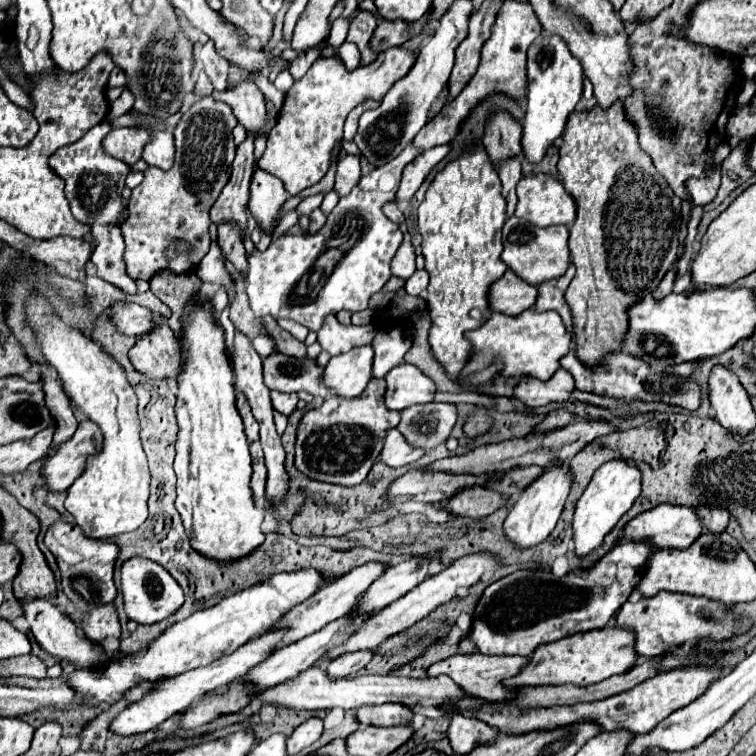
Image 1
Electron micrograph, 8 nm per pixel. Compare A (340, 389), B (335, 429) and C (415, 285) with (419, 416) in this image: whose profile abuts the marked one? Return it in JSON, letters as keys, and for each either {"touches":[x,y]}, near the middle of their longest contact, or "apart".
{"A":"apart","B":{"touches":[400,419]},"C":"apart"}

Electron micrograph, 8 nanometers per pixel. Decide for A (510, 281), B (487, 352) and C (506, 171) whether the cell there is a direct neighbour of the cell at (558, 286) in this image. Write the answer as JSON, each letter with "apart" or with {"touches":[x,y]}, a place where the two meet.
{"A":{"touches":[537,297]},"B":{"touches":[559,316]},"C":"apart"}

